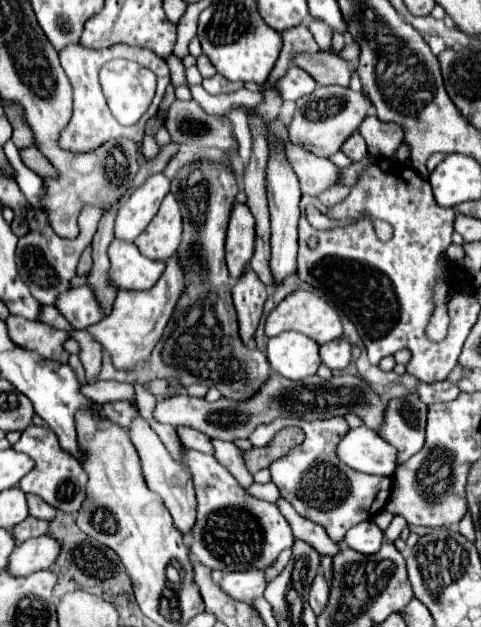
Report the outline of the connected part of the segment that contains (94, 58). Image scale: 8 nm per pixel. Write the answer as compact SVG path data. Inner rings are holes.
M69 45L69 47L59 51L59 59L61 59L61 67L65 69L65 73L67 73L69 81L71 81L71 87L73 87L73 115L69 125L59 135L59 147L61 149L69 149L71 153L85 153L85 151L97 149L101 143L105 143L109 139L115 139L115 137L129 137L129 139L137 141L137 145L141 147L145 121L158 113L159 103L161 103L165 87L169 83L167 63L161 57L157 57L153 51L137 49L133 45L113 45L113 47L97 49L97 51L95 49L87 49L83 45ZM111 59L129 59L129 61L141 63L143 67L149 67L157 75L157 95L154 96L153 103L149 105L149 111L141 117L141 121L137 121L131 127L119 125L119 121L111 115L111 111L107 107L107 101L103 97L101 85L99 85L99 69L101 69L101 65L105 61L111 61Z

